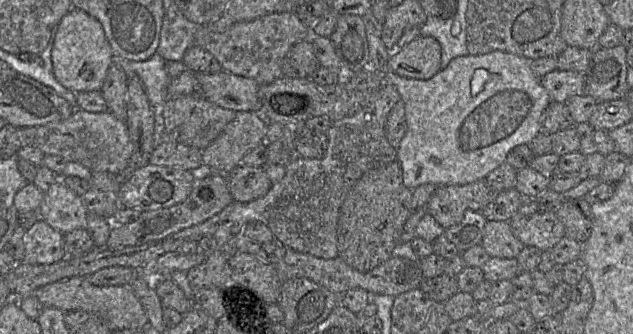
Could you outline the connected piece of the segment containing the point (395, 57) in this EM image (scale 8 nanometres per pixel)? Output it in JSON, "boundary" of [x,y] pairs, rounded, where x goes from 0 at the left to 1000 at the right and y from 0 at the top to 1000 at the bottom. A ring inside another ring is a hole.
{"boundary":[[[660,108],[630,156],[618,156],[615,198],[630,228],[676,240],[697,210],[698,147],[679,108]]]}

